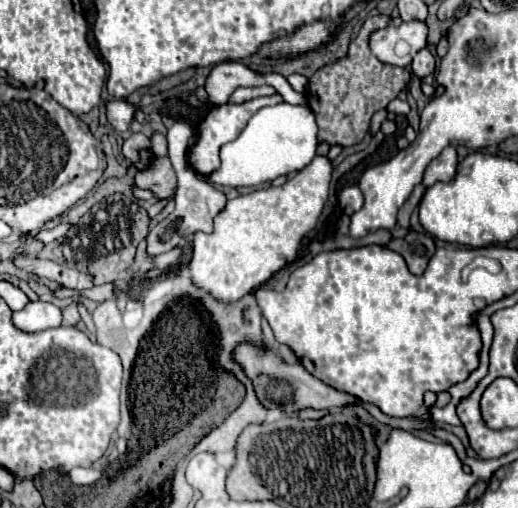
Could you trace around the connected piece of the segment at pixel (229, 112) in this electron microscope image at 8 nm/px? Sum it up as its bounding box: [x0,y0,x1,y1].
[186,94,284,176]

